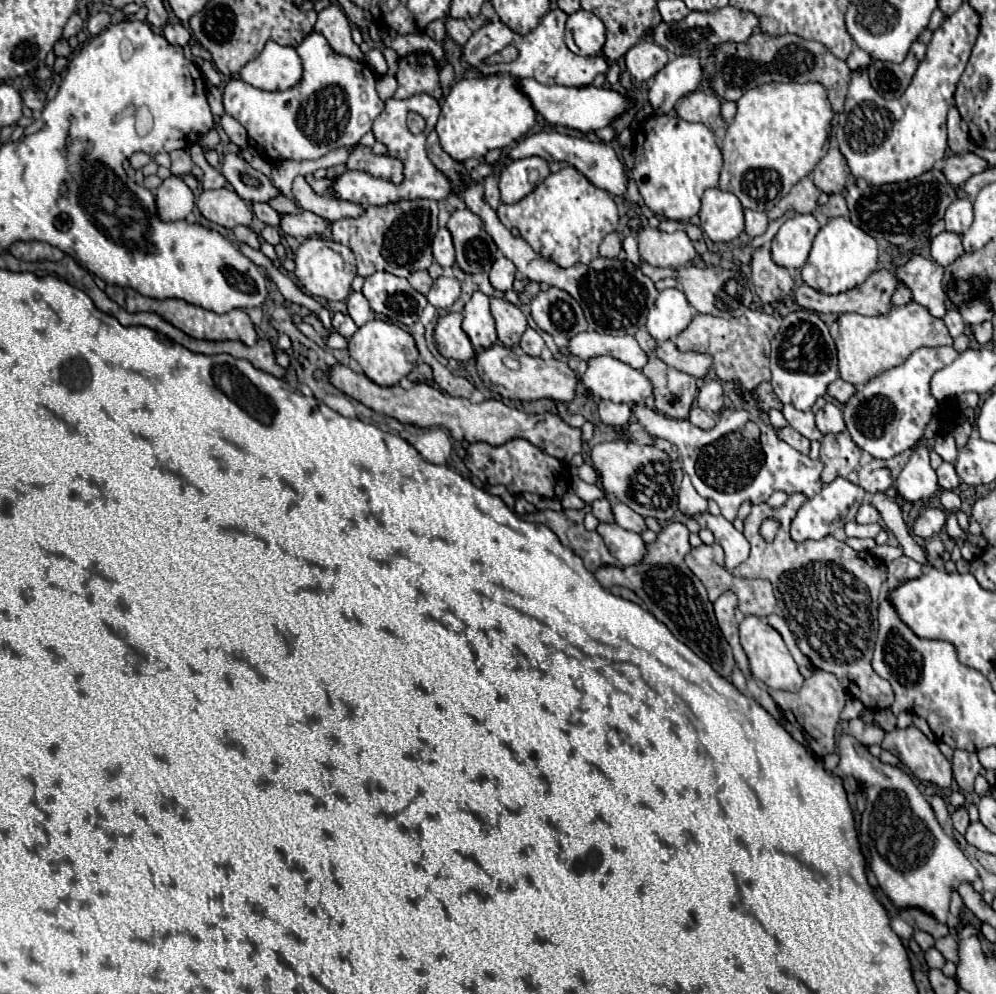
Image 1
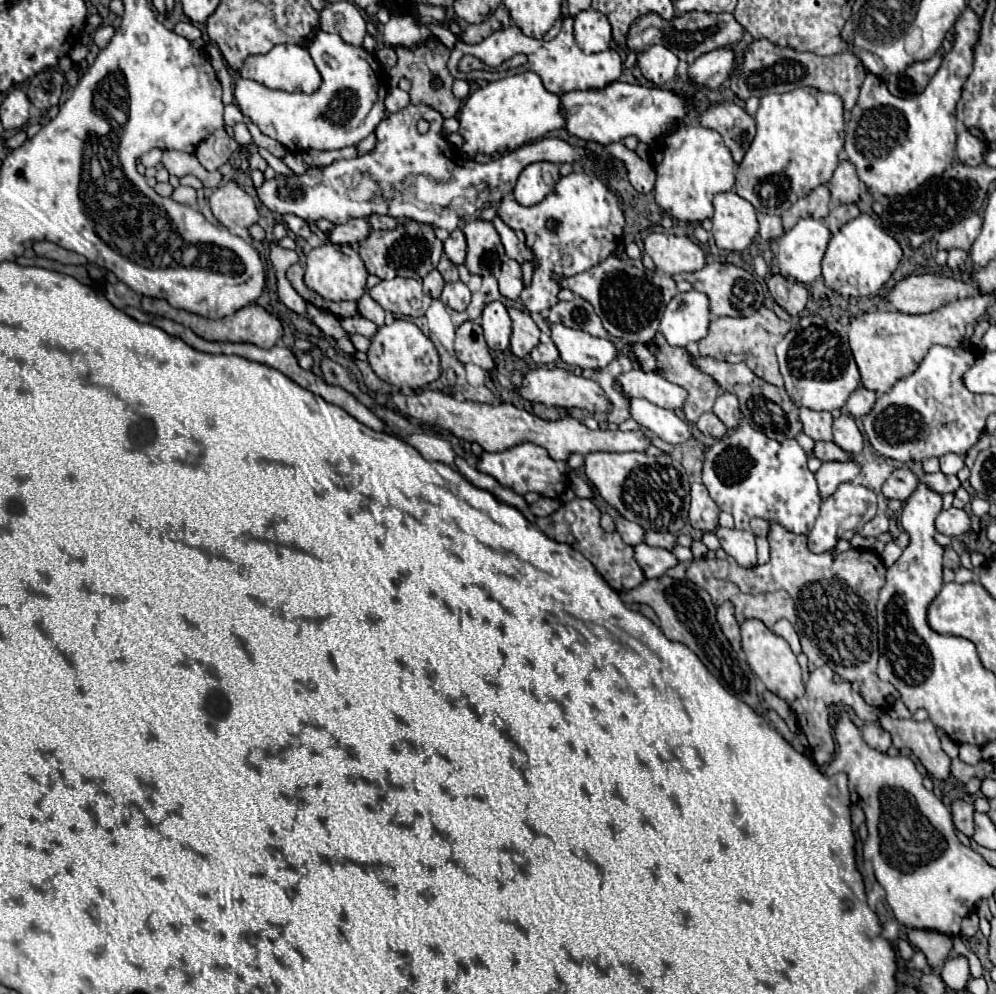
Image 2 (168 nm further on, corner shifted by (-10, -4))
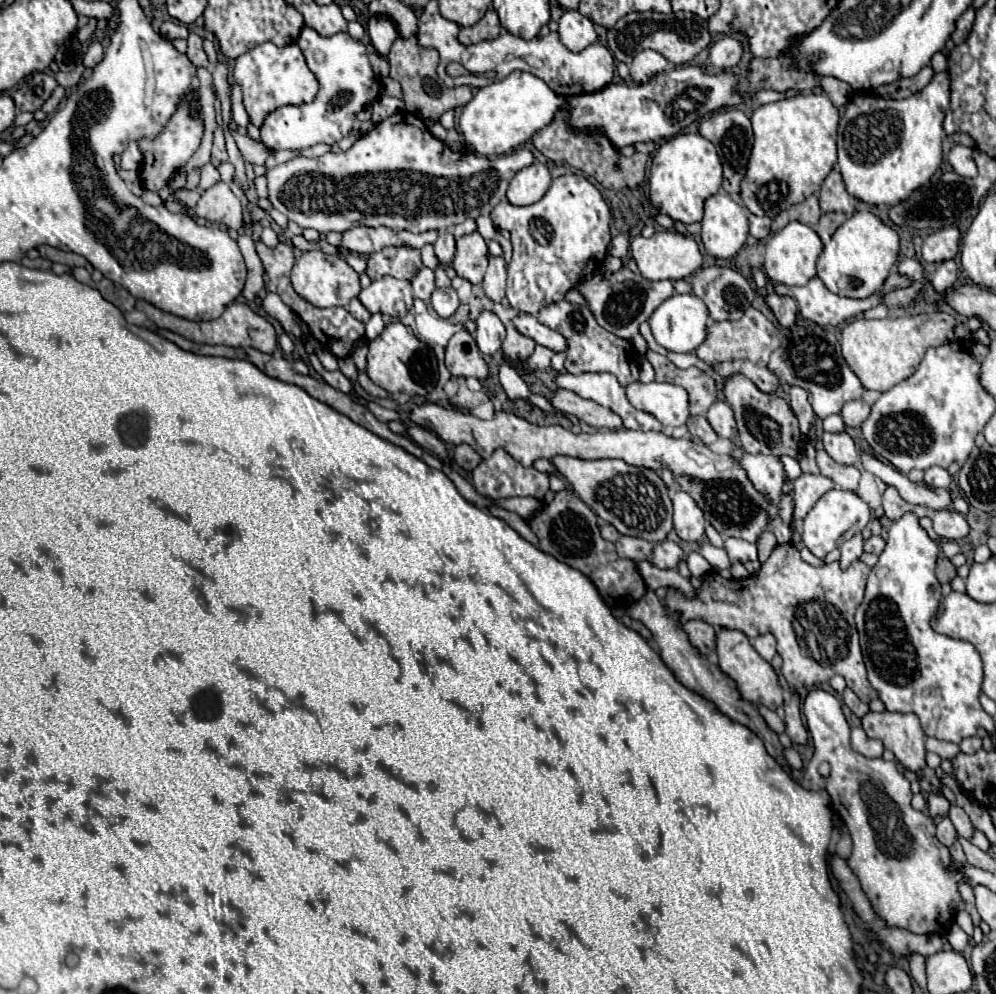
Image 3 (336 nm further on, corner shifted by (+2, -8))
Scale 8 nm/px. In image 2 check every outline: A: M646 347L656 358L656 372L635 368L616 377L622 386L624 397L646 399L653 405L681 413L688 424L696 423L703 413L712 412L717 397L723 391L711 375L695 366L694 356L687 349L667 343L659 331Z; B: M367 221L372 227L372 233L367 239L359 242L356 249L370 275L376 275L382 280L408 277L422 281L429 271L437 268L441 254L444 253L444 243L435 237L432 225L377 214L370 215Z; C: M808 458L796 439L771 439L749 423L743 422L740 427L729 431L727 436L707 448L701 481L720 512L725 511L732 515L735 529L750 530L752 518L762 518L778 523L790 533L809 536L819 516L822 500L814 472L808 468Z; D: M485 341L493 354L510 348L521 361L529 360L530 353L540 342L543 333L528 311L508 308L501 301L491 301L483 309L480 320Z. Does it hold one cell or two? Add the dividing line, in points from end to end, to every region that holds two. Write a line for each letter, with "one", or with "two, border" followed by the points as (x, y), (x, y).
A: two, border (655, 372), (679, 384), (687, 392), (681, 412)
B: two, border (400, 220), (393, 228), (372, 230)
C: one
D: two, border (508, 308), (507, 311), (511, 321), (510, 347)

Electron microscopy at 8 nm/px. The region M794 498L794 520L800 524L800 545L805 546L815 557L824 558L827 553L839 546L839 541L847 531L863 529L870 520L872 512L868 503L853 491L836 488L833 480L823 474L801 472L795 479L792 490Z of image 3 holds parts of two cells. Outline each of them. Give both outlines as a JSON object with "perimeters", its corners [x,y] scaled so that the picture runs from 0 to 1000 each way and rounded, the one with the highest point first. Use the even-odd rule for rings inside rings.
{"perimeters":[[[[804,475],[798,482],[795,493],[797,501],[797,523],[804,527],[816,508],[827,496],[837,492],[838,486],[826,477],[812,477]]],[[[844,491],[833,492],[827,496],[803,527],[803,548],[808,549],[818,560],[827,561],[830,556],[842,549],[842,544],[848,540],[850,534],[866,532],[876,523],[876,515],[871,506],[863,502],[856,494]]]]}

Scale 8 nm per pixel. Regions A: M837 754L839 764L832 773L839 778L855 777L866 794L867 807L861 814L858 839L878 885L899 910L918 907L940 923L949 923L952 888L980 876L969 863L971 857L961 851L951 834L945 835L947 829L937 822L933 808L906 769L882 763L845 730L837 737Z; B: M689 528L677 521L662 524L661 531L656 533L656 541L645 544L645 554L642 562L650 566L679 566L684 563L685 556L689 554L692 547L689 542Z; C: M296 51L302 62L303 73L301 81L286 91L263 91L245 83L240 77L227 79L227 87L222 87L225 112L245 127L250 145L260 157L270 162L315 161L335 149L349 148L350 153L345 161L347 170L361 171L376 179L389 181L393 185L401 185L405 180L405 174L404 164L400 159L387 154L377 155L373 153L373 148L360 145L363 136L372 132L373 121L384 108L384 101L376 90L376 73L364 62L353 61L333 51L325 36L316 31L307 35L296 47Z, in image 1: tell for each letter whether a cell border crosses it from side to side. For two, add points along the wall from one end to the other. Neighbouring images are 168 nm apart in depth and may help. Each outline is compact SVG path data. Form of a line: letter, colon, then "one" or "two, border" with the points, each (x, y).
A: one
B: one
C: one

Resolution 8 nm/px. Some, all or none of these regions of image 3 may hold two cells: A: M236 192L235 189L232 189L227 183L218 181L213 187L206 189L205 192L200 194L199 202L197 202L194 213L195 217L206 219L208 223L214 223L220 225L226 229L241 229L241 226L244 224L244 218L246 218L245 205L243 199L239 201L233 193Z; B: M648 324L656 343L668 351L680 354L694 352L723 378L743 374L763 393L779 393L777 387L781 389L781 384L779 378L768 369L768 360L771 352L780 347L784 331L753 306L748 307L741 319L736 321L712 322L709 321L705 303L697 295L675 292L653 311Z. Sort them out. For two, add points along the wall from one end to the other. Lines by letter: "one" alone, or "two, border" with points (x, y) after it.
A: one
B: two, border (709, 321), (705, 328), (704, 339), (694, 351)

